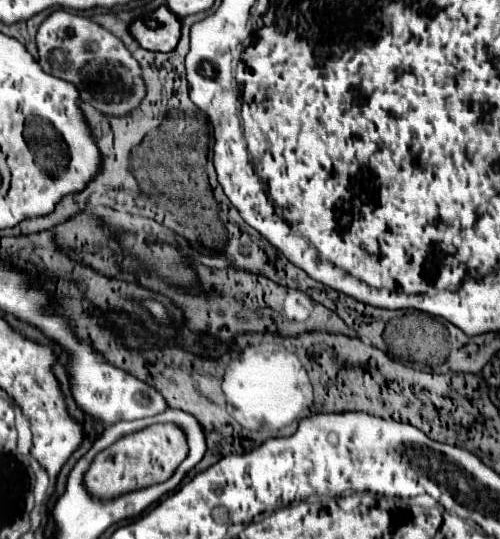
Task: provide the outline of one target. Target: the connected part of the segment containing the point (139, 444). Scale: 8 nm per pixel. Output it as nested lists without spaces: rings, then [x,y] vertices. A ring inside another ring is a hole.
[[[154,424],[142,432],[128,434],[106,450],[98,452],[90,464],[90,470],[86,470],[84,474],[84,488],[90,496],[102,500],[116,498],[132,490],[148,488],[152,484],[168,480],[168,476],[172,476],[172,472],[186,458],[186,454],[188,444],[180,428],[172,424]]]

